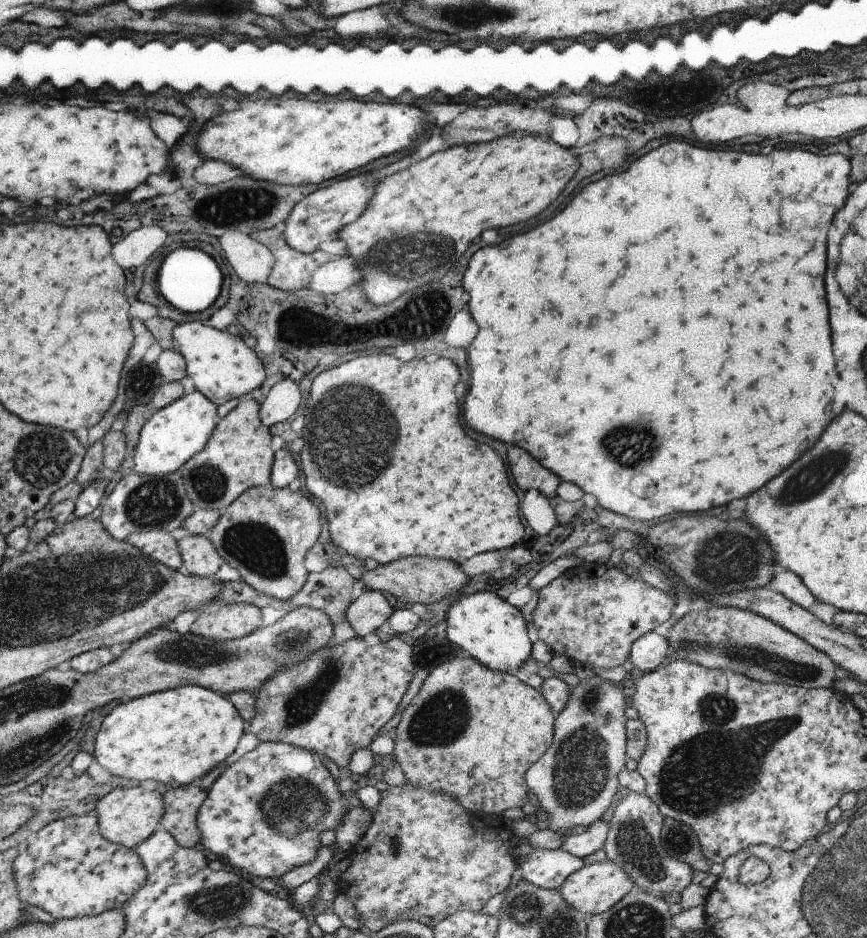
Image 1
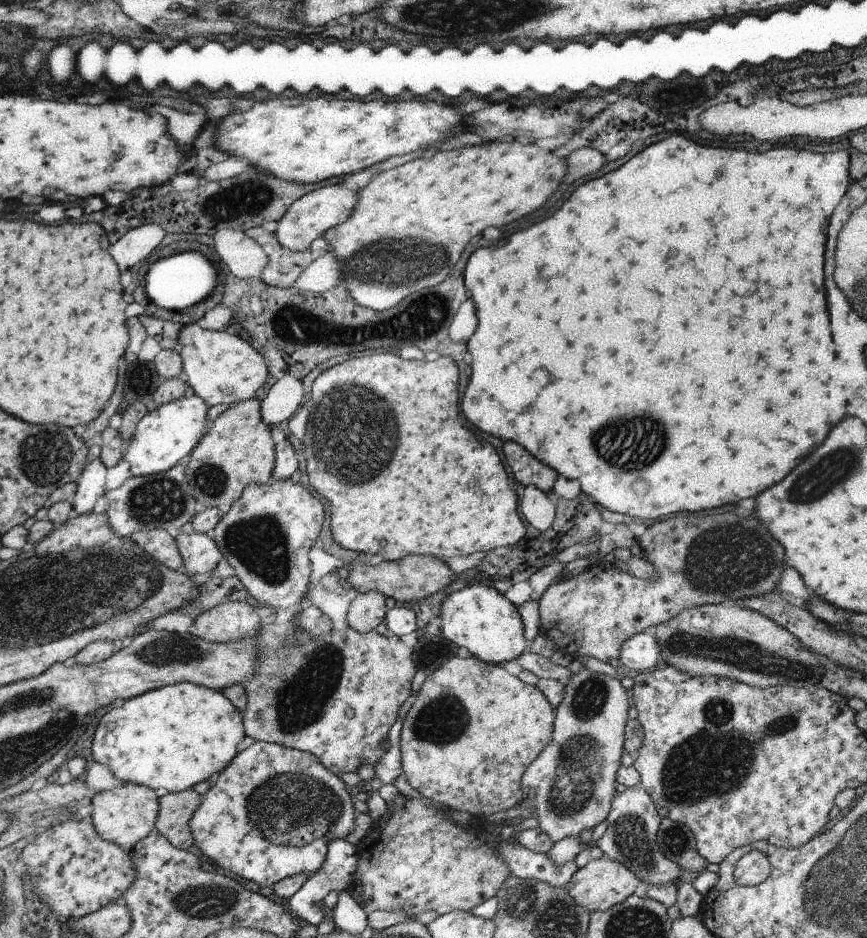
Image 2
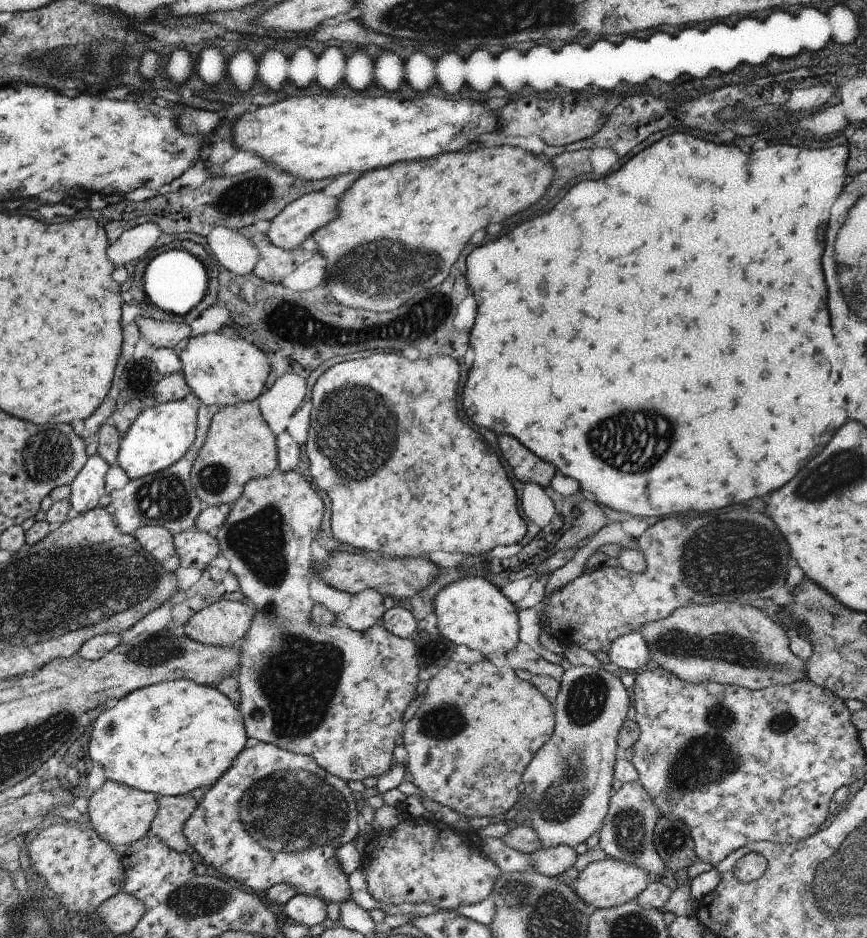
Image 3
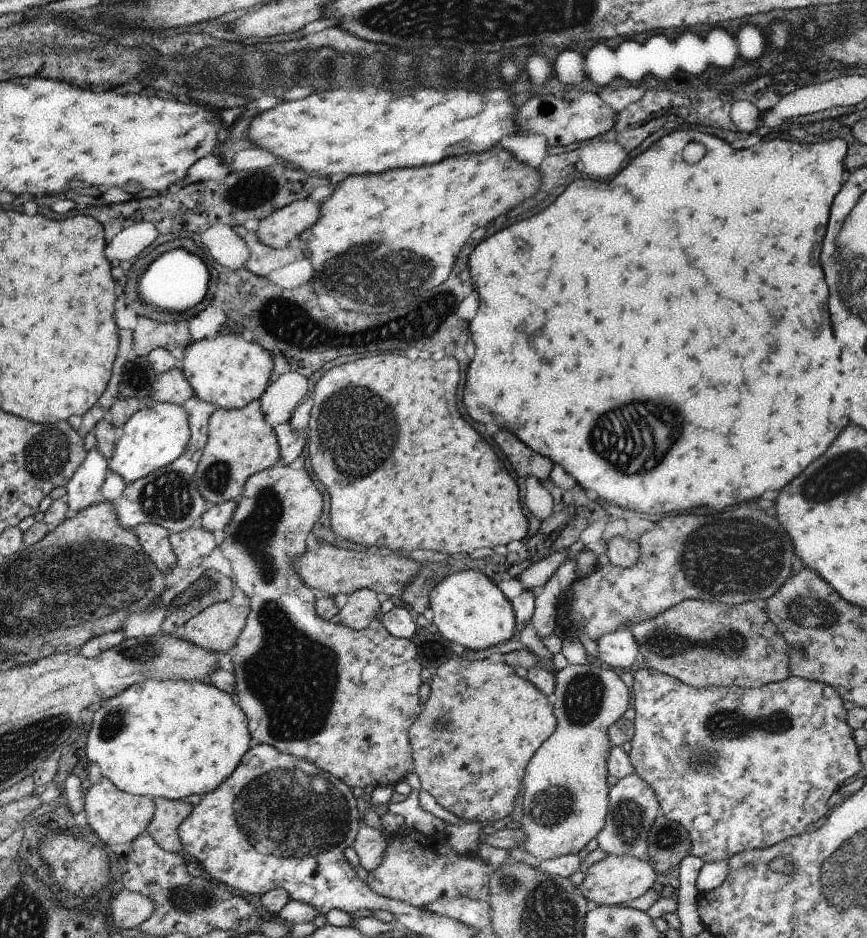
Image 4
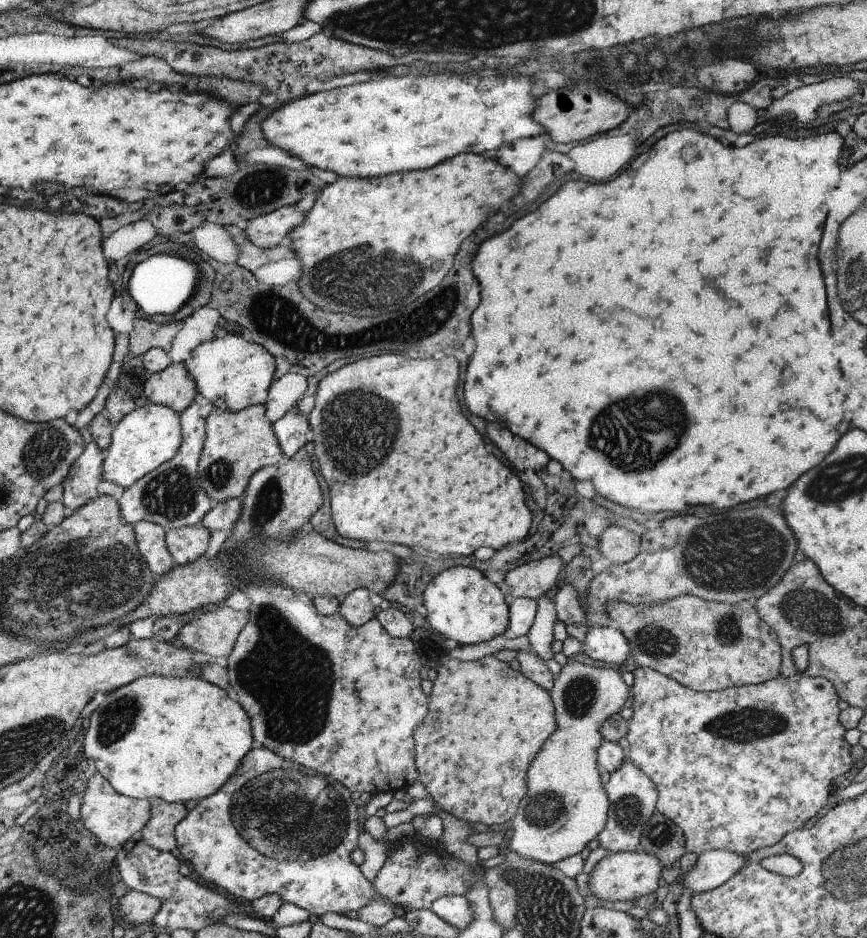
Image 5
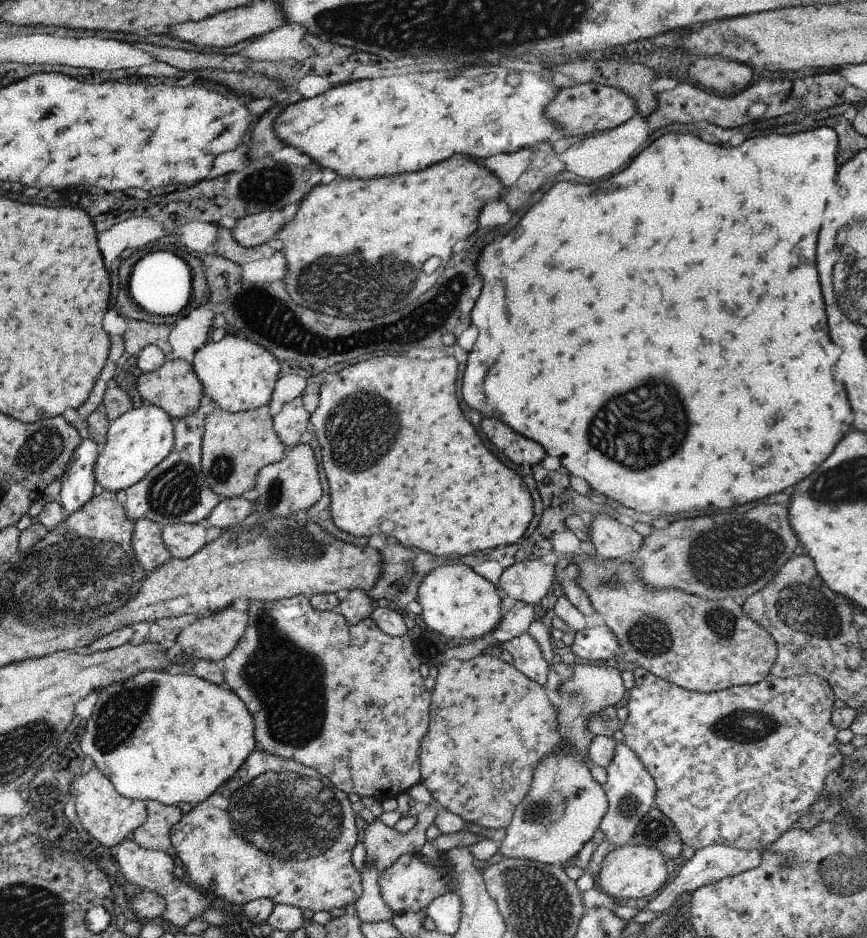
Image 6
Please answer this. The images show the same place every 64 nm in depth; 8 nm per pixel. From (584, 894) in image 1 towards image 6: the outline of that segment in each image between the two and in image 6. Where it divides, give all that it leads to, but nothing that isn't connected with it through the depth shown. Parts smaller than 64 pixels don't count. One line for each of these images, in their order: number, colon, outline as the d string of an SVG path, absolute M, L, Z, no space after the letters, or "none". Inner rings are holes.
2: M603 856L601 860L593 860L593 862L585 864L583 868L579 868L573 874L573 880L567 886L567 892L585 910L589 910L589 912L605 912L605 910L625 902L641 884L643 884L643 880L633 870L629 870L627 866L623 866L617 860L611 860L611 858Z
3: M605 858L587 864L587 868L579 872L573 890L583 902L591 904L595 910L601 910L601 908L613 908L613 906L635 902L635 898L647 888L649 882L653 882L653 876L641 866L637 866L635 862L629 864L619 858Z
4: M609 854L603 860L595 862L585 872L585 880L581 882L579 892L583 894L583 898L587 902L593 902L597 906L617 906L617 904L625 904L635 898L641 898L643 894L653 890L655 878L657 878L655 866L649 860L637 858L637 856L627 856L627 854L619 854L619 856Z
5: M621 850L621 852L611 852L607 856L603 856L603 860L597 862L597 866L591 872L591 882L589 882L589 890L601 898L601 900L623 900L623 902L633 902L639 900L643 896L653 894L659 888L661 882L661 874L663 874L663 866L661 860L651 854L651 852L637 852L637 850Z
6: M633 844L619 846L605 856L603 868L599 872L599 886L607 896L613 896L617 900L619 898L639 900L639 898L657 894L667 886L667 880L669 880L665 862L667 862L667 856L655 850L653 846L633 846Z

